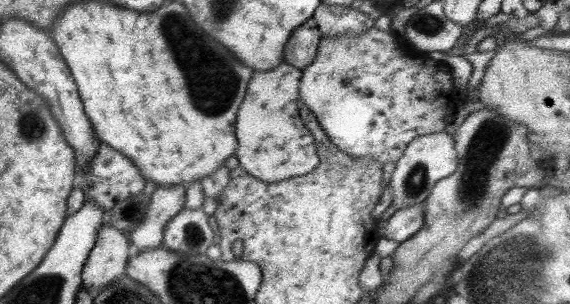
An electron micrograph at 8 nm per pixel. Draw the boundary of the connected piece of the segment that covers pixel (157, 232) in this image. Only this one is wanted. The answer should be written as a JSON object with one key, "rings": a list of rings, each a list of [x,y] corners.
{"rings":[[[188,184],[157,186],[150,196],[147,214],[140,225],[126,232],[131,255],[162,246],[165,225],[184,209],[187,186]]]}

